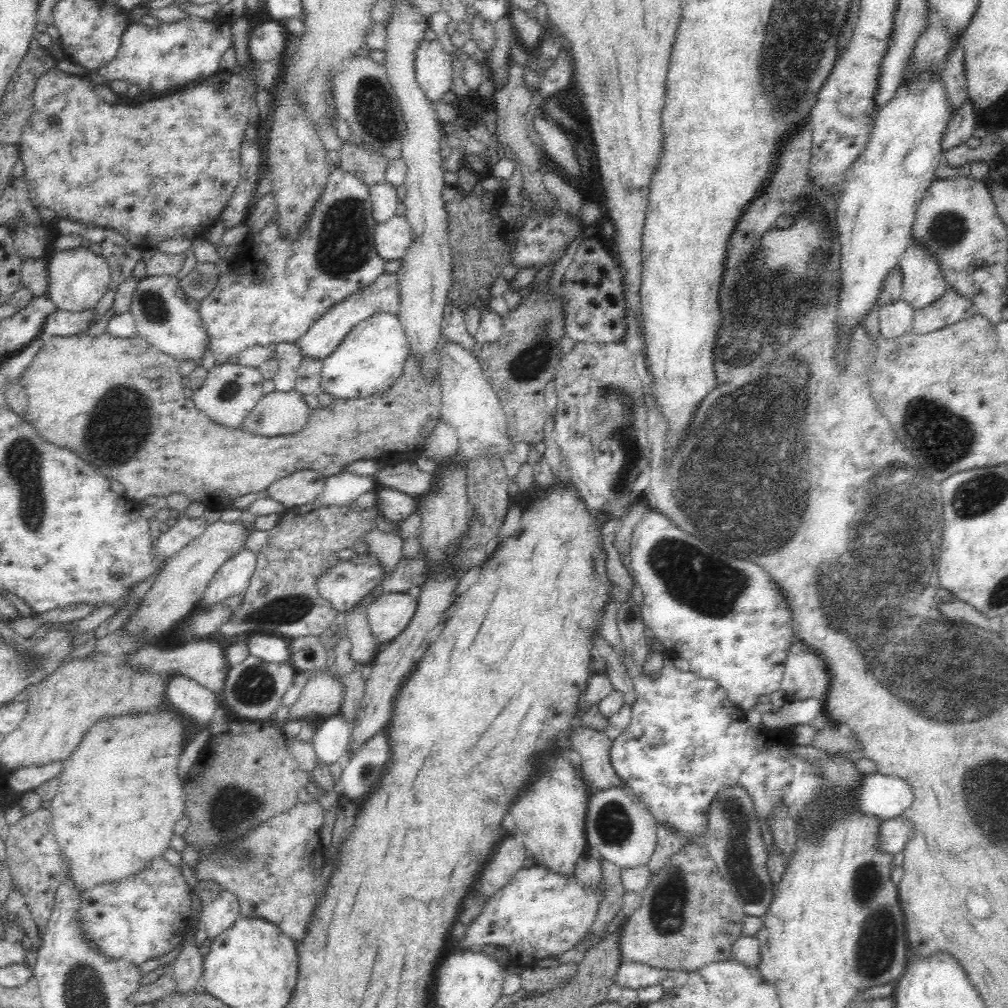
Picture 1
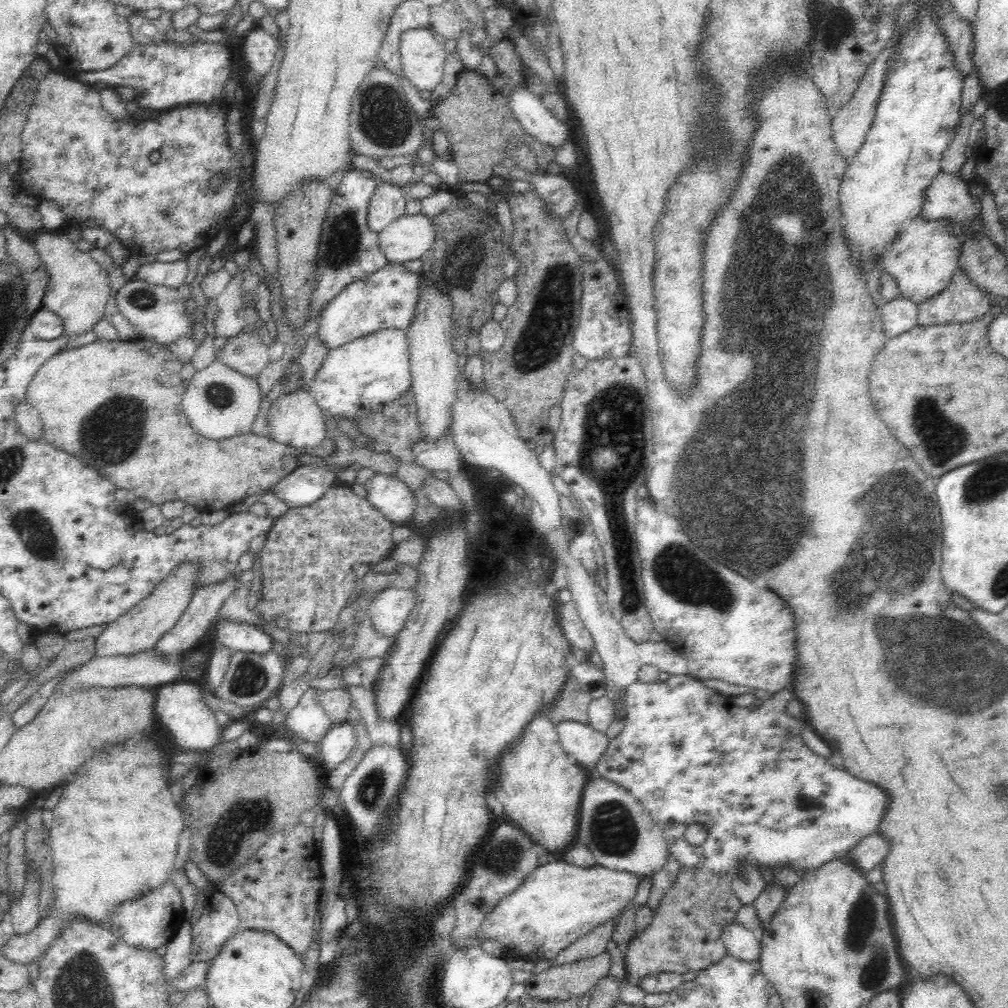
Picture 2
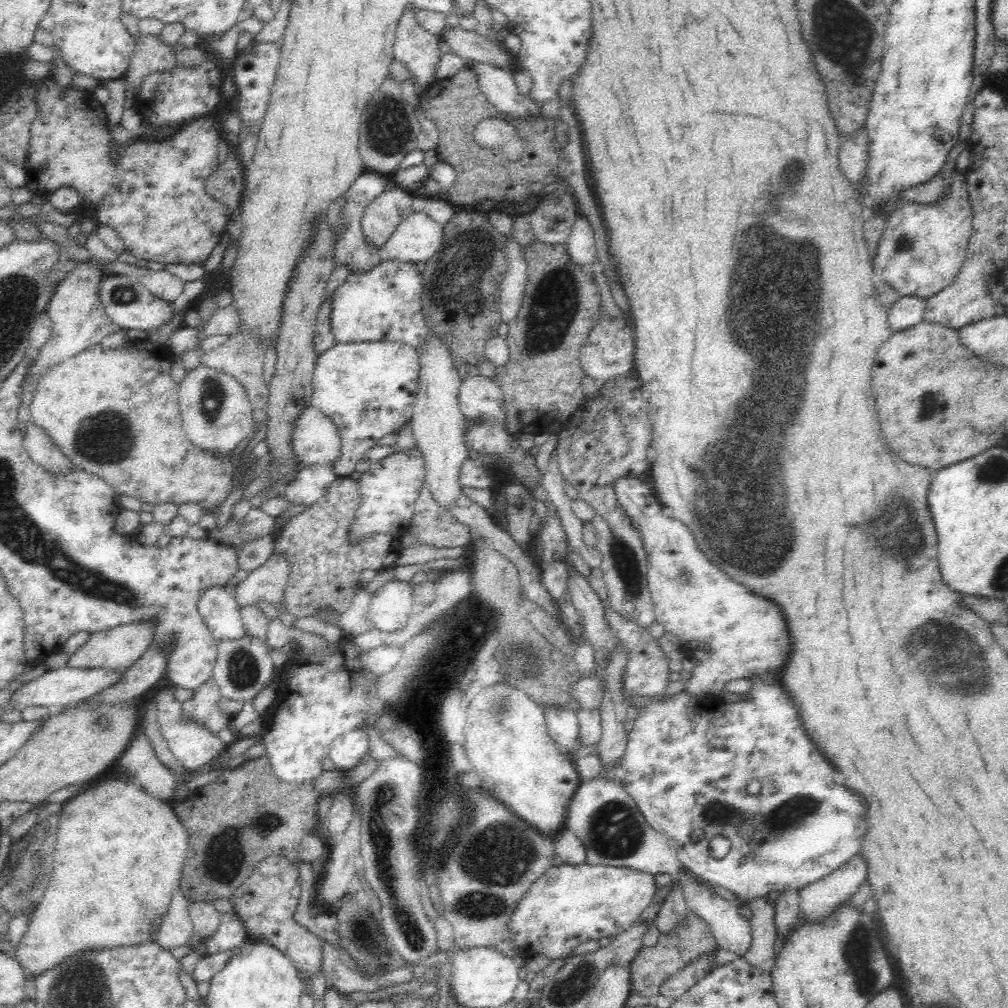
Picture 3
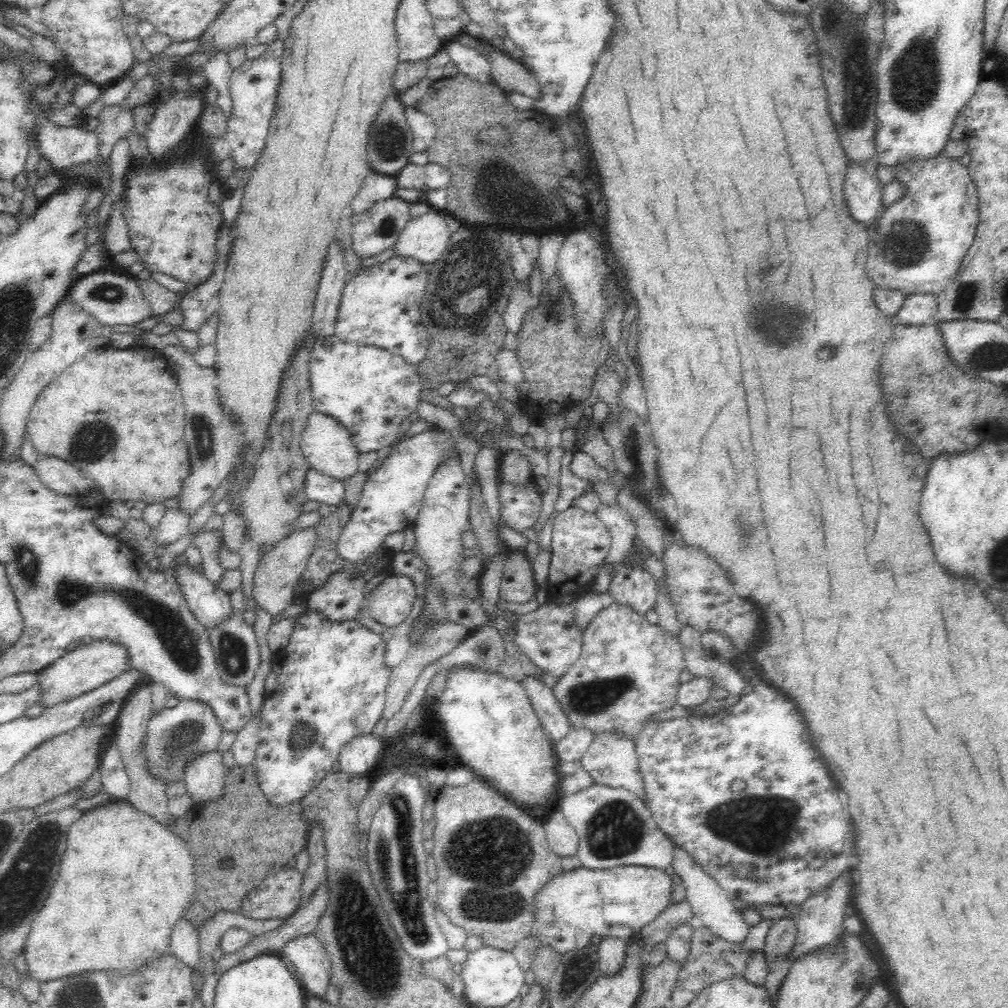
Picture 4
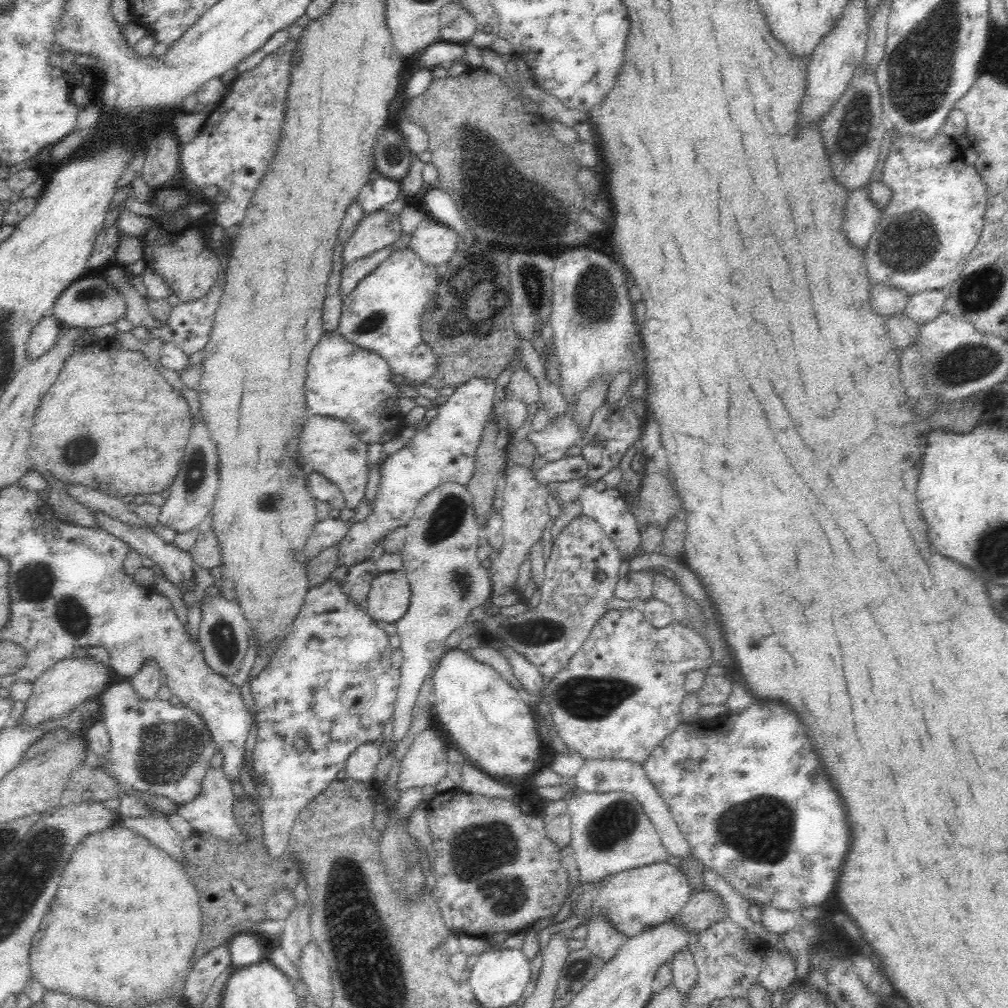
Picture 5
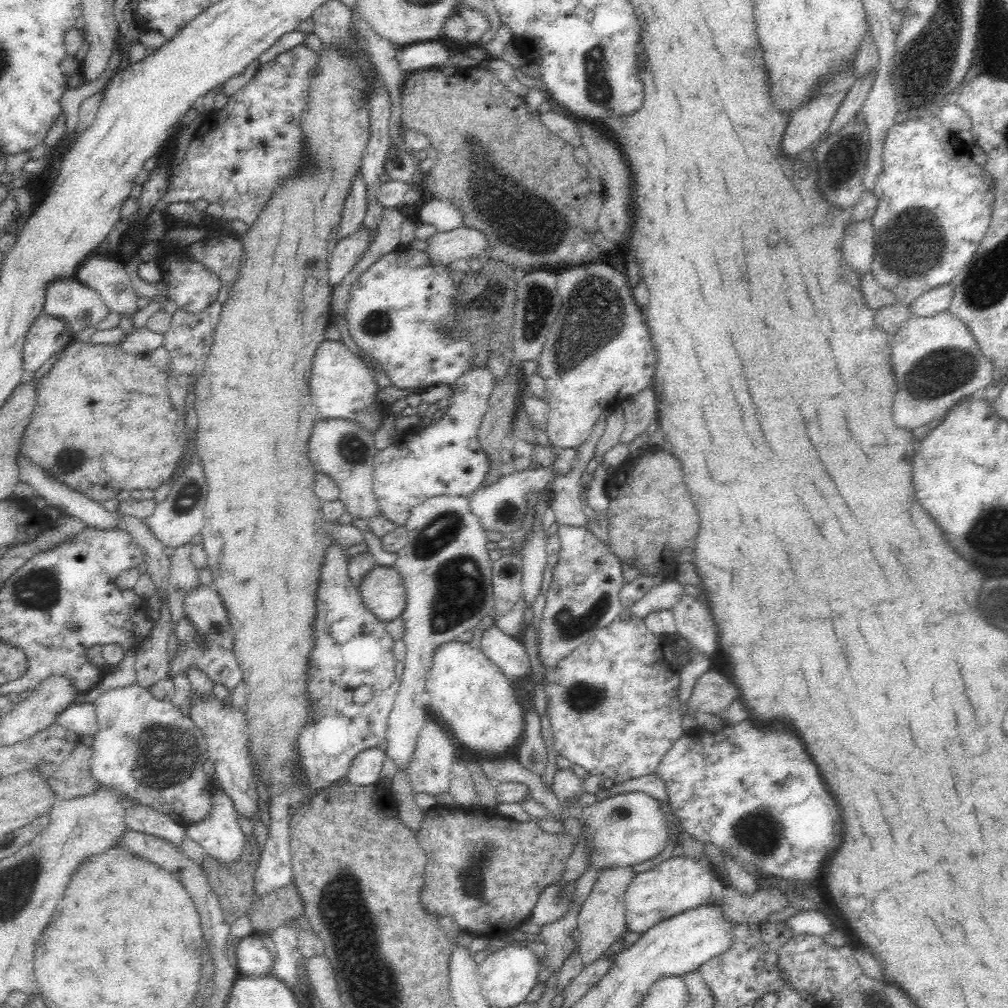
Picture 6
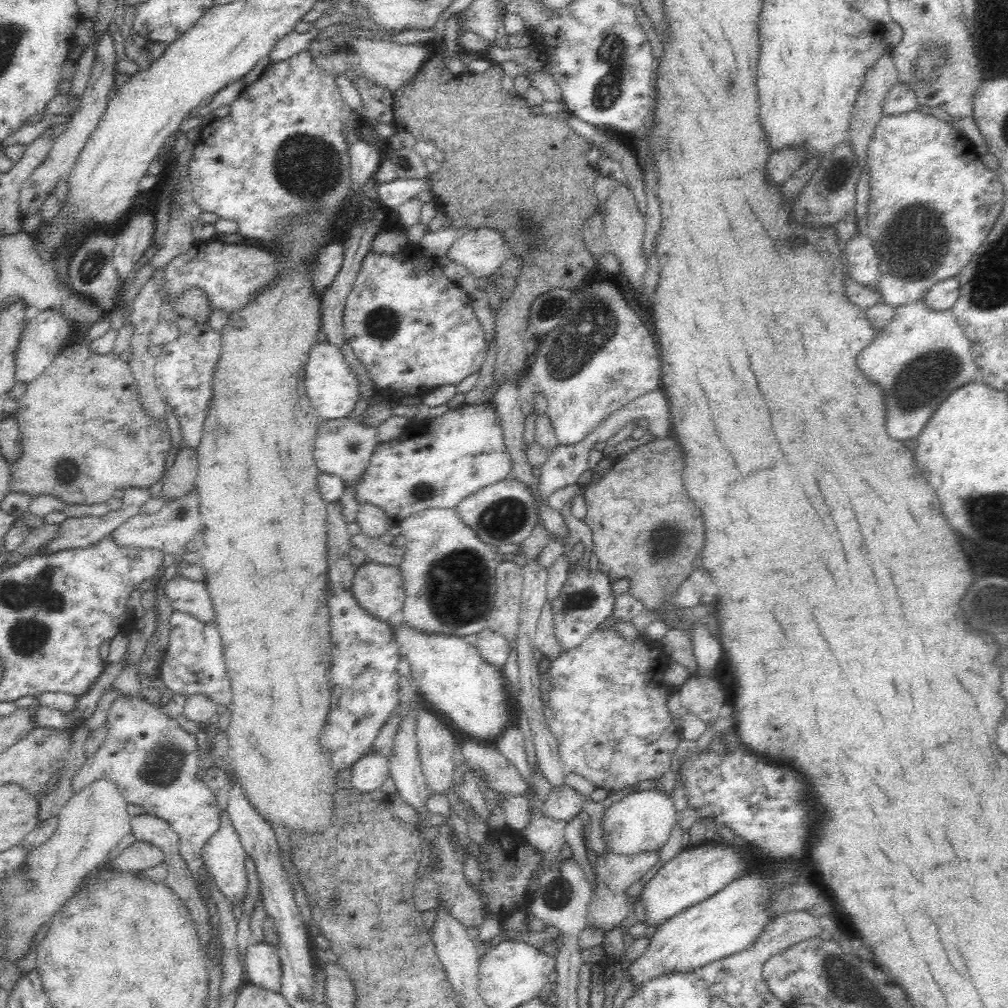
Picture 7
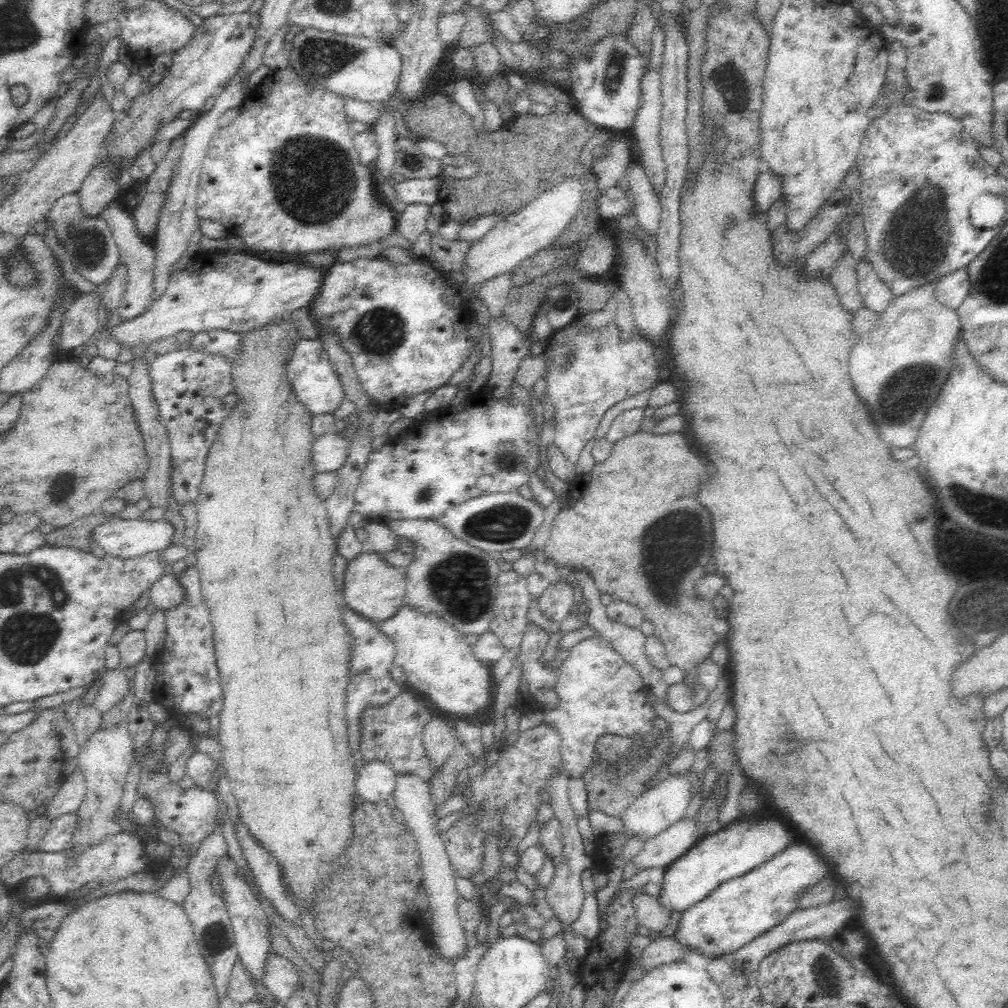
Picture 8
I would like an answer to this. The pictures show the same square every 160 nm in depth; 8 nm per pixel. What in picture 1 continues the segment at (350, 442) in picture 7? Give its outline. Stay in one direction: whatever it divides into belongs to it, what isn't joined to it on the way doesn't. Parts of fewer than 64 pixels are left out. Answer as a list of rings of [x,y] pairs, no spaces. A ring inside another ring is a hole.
[[[296,390],[273,391],[263,396],[244,417],[241,430],[272,438],[300,434],[311,413],[305,397]]]

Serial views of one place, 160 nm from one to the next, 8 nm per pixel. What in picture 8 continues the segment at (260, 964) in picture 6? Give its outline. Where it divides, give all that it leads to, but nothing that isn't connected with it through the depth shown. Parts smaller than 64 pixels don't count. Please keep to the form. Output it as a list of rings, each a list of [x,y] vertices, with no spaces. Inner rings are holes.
[[[270,953],[267,960],[266,974],[262,981],[264,986],[285,1005],[296,991],[303,988],[302,978],[290,960],[284,956]]]

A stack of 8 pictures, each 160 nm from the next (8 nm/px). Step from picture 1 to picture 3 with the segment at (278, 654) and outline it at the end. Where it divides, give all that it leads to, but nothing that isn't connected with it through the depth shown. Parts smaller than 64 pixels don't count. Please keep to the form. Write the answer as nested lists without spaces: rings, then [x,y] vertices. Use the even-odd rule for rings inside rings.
[[[224,587],[204,588],[196,606],[204,624],[218,640],[240,638],[247,634],[235,595],[227,592]]]

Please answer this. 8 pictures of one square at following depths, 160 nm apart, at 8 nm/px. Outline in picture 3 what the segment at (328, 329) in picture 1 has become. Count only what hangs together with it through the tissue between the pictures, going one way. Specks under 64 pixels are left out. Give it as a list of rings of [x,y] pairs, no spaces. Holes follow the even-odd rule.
[[[388,259],[366,272],[350,273],[347,279],[336,288],[331,298],[332,334],[337,343],[352,342],[404,342],[418,350],[427,340],[428,328],[424,322],[422,304],[420,304],[422,276],[416,270],[416,263]]]

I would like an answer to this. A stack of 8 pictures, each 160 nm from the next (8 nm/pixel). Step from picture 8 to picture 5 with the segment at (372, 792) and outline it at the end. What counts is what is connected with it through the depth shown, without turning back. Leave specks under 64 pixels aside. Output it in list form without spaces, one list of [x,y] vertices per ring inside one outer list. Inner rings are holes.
[[[374,742],[361,744],[345,762],[345,771],[347,777],[358,782],[372,780],[374,771],[380,762],[379,745]]]

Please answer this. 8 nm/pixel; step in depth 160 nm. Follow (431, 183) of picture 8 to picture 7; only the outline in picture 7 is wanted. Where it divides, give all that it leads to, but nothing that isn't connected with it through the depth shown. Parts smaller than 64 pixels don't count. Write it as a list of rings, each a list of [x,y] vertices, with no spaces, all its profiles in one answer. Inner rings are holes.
[[[397,178],[391,182],[376,182],[378,198],[387,210],[394,210],[407,200],[430,191],[428,178]]]

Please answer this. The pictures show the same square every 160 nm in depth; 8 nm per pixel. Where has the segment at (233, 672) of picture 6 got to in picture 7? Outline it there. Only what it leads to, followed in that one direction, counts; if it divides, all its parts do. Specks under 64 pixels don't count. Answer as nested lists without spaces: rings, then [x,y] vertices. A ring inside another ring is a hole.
[[[174,611],[168,618],[168,627],[168,646],[164,648],[158,677],[174,695],[190,698],[193,694],[202,694],[210,698],[220,710],[226,709],[232,704],[232,687],[226,674],[222,643],[216,624],[200,622],[187,612]]]

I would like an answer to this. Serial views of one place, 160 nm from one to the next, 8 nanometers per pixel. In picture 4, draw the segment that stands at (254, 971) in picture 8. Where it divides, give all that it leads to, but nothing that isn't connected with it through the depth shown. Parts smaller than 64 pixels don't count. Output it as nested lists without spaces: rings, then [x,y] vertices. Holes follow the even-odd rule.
[[[214,750],[196,758],[185,770],[186,795],[192,797],[192,807],[203,807],[223,795],[225,767],[222,753]]]

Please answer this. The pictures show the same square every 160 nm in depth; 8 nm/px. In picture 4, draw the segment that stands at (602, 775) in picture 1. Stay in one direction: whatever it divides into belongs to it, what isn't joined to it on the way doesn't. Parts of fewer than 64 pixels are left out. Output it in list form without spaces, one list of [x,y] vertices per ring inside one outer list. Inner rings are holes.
[[[531,674],[524,676],[518,682],[526,691],[532,707],[536,711],[538,720],[549,738],[552,741],[563,739],[571,729],[570,721],[568,721],[566,713],[562,711],[560,704],[556,701],[550,684],[538,680]]]

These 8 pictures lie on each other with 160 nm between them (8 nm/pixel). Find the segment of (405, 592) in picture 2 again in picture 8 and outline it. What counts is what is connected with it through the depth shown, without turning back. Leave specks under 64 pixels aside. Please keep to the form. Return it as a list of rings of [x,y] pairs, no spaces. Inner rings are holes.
[[[365,548],[356,559],[348,562],[341,591],[343,606],[361,617],[378,623],[396,614],[405,595],[405,572],[392,567],[383,556]]]

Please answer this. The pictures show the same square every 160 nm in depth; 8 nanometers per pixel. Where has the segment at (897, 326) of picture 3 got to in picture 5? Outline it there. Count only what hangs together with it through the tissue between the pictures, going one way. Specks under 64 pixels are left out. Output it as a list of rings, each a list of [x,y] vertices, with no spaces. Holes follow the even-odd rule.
[[[949,287],[936,290],[924,291],[909,297],[907,305],[903,310],[916,324],[924,324],[934,320],[936,316],[943,313],[944,303],[949,294]]]

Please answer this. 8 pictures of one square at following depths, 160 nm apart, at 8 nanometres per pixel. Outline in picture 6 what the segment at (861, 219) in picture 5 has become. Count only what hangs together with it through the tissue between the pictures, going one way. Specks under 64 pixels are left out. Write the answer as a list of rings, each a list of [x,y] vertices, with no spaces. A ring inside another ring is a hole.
[[[871,219],[847,223],[842,254],[848,267],[862,275],[871,272],[875,251],[875,232]]]

